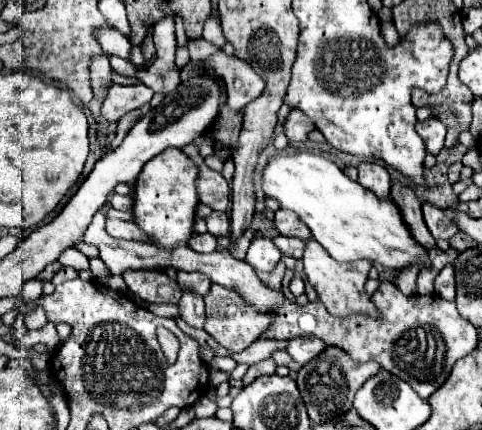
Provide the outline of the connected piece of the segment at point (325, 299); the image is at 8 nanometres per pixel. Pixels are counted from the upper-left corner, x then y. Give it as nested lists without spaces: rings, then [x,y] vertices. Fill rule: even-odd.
[[[307,239],[305,241],[305,251],[303,251],[303,263],[305,263],[305,275],[307,281],[315,287],[319,301],[327,307],[327,311],[331,315],[351,315],[357,311],[365,311],[371,315],[375,313],[375,307],[371,305],[371,299],[363,293],[363,285],[367,281],[367,273],[371,269],[371,261],[369,259],[361,259],[361,261],[353,261],[353,263],[339,263],[335,261],[315,239]]]

